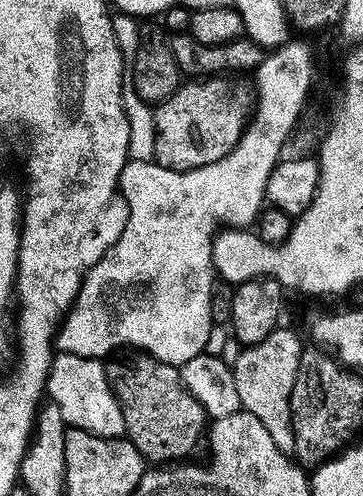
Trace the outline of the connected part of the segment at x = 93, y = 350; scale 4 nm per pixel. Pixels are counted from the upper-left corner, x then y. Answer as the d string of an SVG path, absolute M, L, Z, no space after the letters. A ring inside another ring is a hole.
M125 229L83 279L79 295L57 331L56 348L62 353L105 359L132 347L178 367L206 352L209 332L215 329L211 317L213 245L207 245L207 233L187 233L179 235L179 241L175 235L173 241L141 245L137 231ZM173 243L179 247L171 247Z

